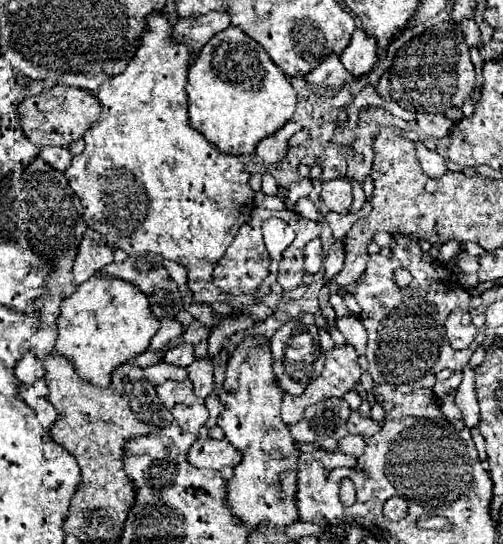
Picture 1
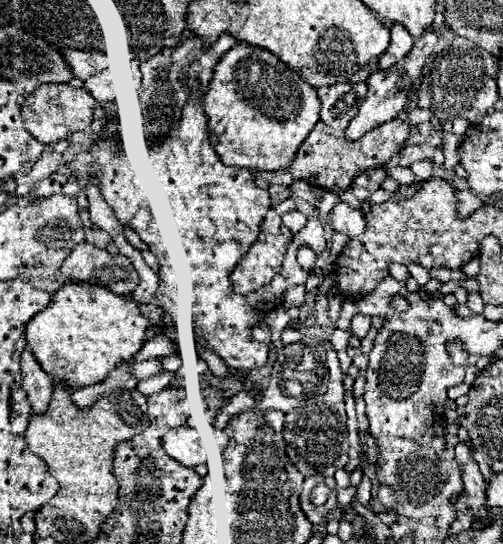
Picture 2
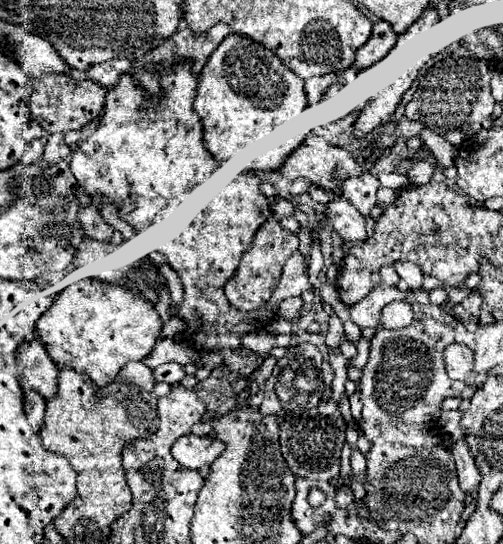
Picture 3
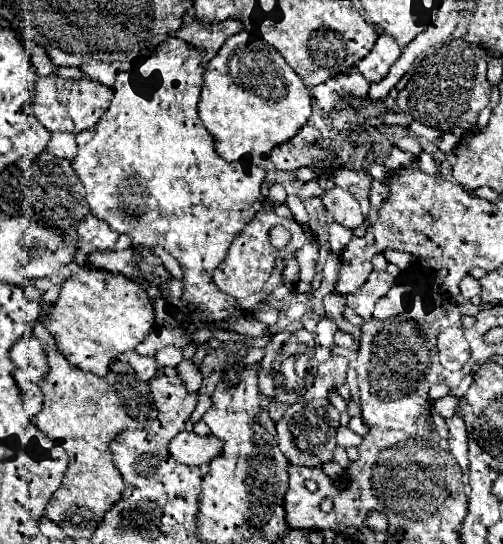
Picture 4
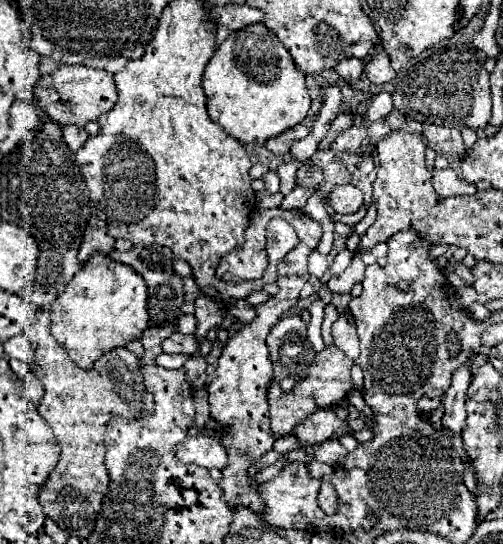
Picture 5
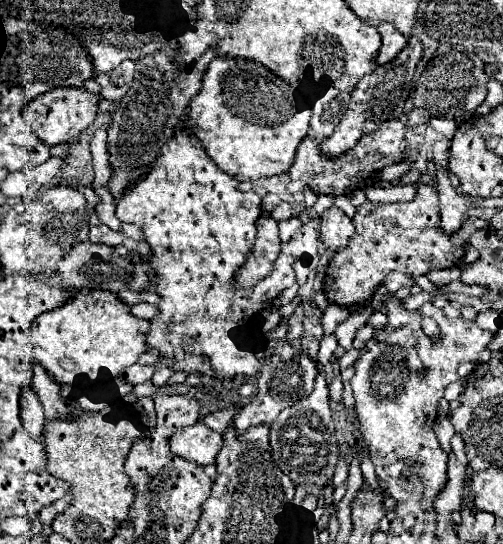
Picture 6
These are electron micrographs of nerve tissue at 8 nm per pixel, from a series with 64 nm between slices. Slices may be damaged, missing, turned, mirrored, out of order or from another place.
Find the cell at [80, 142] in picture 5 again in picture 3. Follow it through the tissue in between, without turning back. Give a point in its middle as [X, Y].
[56, 151]

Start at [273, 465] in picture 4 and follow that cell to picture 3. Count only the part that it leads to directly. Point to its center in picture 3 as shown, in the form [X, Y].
[243, 517]

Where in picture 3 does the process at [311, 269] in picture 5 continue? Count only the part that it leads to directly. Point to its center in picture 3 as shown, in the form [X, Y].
[151, 160]

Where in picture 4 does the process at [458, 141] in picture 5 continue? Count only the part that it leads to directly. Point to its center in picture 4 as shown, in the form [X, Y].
[449, 142]

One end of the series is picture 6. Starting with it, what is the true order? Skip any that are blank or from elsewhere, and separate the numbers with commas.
6, 2, 3, 4, 1, 5

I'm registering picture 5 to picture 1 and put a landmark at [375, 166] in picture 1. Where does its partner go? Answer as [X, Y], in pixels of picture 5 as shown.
[384, 177]

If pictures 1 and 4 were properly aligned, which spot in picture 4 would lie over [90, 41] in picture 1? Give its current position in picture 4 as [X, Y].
[111, 28]

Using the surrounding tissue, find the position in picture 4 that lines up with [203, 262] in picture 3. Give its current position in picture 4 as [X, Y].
[196, 251]

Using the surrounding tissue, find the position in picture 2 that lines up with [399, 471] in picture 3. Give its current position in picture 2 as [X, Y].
[403, 460]

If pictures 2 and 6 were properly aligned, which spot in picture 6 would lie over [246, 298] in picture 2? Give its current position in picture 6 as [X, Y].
[238, 300]

